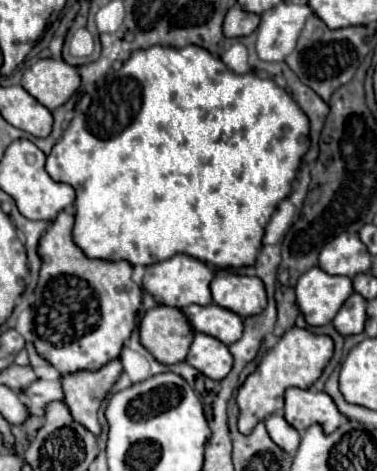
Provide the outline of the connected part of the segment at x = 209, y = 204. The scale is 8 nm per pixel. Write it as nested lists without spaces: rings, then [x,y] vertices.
[[[152,46],[150,50],[134,52],[120,70],[104,76],[96,82],[92,92],[86,92],[74,108],[74,118],[64,130],[62,138],[54,144],[52,152],[46,158],[46,172],[52,180],[70,184],[76,192],[74,200],[74,228],[72,240],[76,246],[92,260],[108,260],[118,262],[126,260],[132,266],[142,264],[150,266],[162,260],[168,260],[176,254],[188,254],[200,262],[216,264],[222,268],[242,268],[254,266],[256,254],[263,243],[263,236],[278,202],[290,194],[290,186],[294,174],[298,170],[300,158],[308,150],[308,130],[310,124],[306,122],[306,114],[302,114],[300,106],[294,98],[288,96],[286,90],[278,88],[272,78],[258,78],[256,74],[234,74],[224,66],[224,62],[212,56],[208,50],[198,46],[186,46],[182,50],[170,50],[164,46]]]

